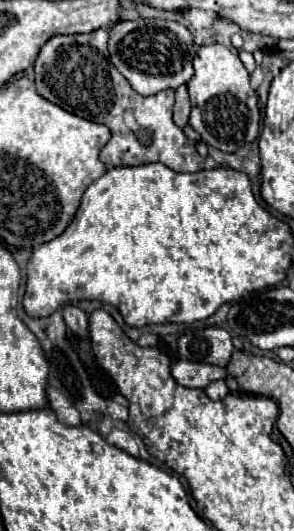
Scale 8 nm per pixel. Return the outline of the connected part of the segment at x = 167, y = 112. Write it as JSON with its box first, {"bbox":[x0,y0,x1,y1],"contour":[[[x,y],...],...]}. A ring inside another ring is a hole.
{"bbox":[35,29,205,173],"contour":[[[97,29],[85,35],[51,37],[35,61],[37,93],[77,117],[109,127],[111,139],[99,155],[101,163],[109,167],[159,161],[179,173],[201,171],[205,159],[197,153],[185,133],[173,125],[173,91],[167,89],[151,97],[135,93],[129,81],[111,63],[107,41],[107,29]]]}

